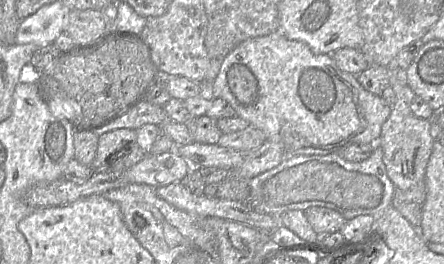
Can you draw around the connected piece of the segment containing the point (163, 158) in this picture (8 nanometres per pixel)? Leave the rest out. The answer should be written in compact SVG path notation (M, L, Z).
M174 150L159 155L147 154L139 163L124 170L127 183L141 183L153 188L181 182L193 168Z

